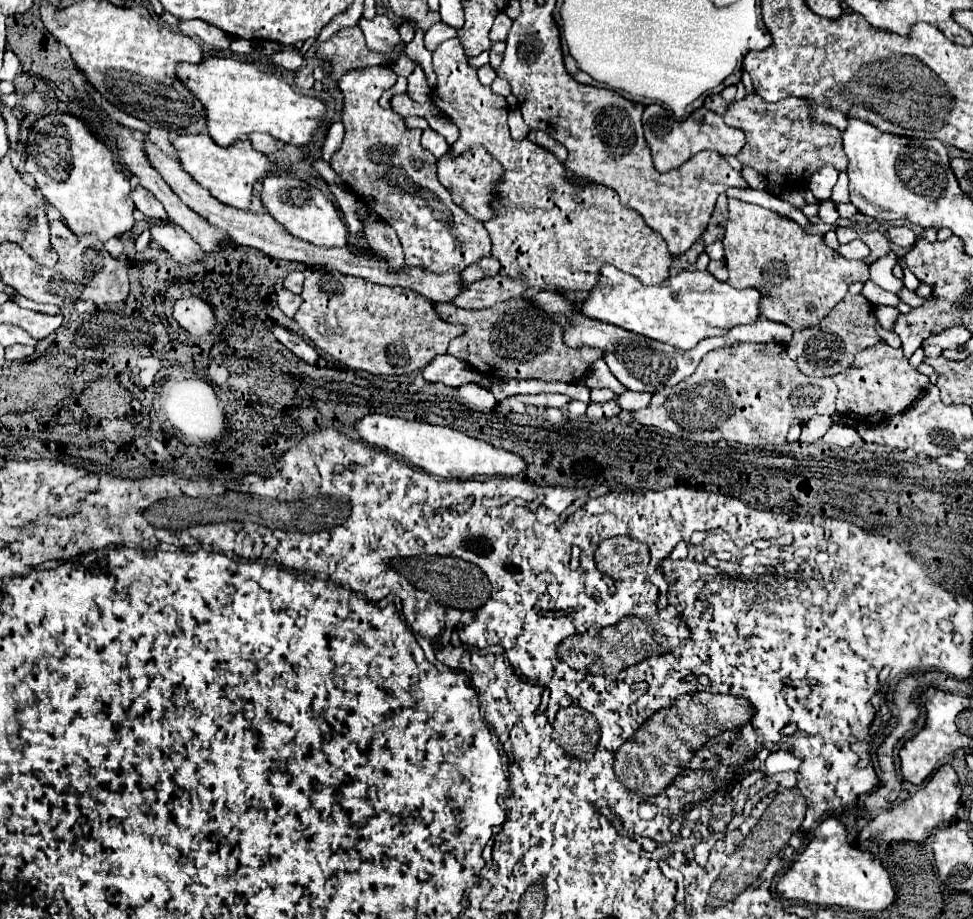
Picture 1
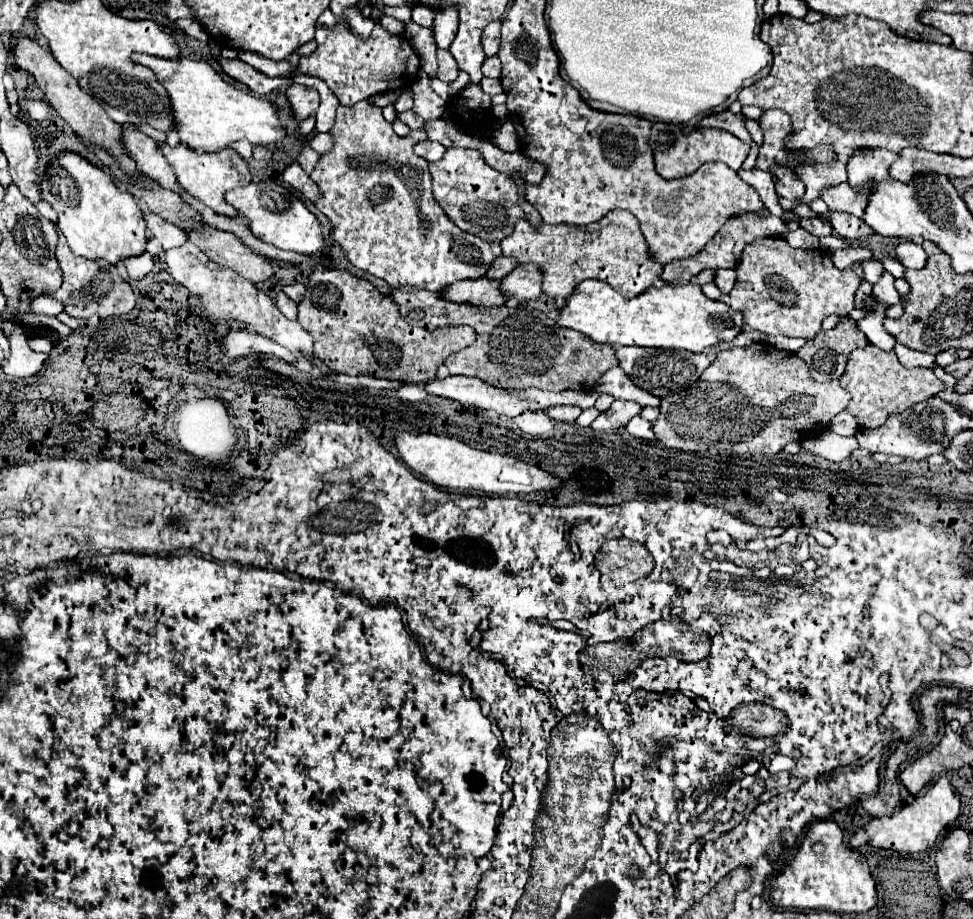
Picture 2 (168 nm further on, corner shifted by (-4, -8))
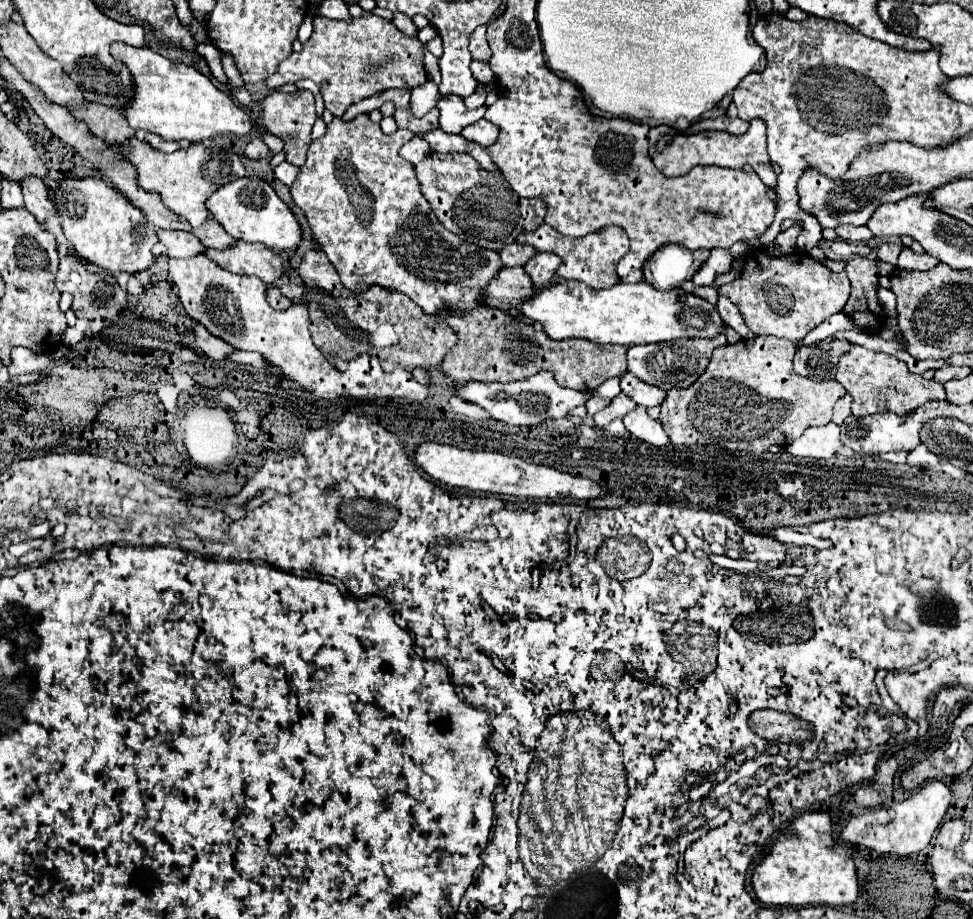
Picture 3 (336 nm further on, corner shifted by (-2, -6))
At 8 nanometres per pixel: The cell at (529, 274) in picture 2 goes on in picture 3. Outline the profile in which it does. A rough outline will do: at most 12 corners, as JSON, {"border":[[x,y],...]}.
{"border":[[539,252],[523,268],[535,288],[545,288],[561,264]]}

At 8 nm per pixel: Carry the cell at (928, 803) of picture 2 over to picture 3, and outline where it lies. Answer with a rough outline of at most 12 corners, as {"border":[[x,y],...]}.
{"border":[[951,790],[917,794],[853,817],[840,838],[909,856],[931,842]]}

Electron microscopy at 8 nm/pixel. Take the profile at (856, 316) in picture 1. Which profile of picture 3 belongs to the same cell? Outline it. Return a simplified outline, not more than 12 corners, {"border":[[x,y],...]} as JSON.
{"border":[[849,340],[797,348],[793,368],[817,382],[835,378]]}

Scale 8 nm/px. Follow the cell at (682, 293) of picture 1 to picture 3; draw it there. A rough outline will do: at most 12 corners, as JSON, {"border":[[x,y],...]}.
{"border":[[563,280],[519,308],[553,340],[715,338],[713,304],[683,288]]}

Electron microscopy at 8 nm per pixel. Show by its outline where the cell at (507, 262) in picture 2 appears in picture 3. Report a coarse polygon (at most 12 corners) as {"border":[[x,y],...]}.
{"border":[[509,244],[499,256],[505,268],[525,266],[535,254],[527,244]]}

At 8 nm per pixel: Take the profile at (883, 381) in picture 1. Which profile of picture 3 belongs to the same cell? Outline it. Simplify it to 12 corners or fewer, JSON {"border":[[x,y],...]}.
{"border":[[853,346],[835,378],[855,418],[945,400],[943,384]]}

